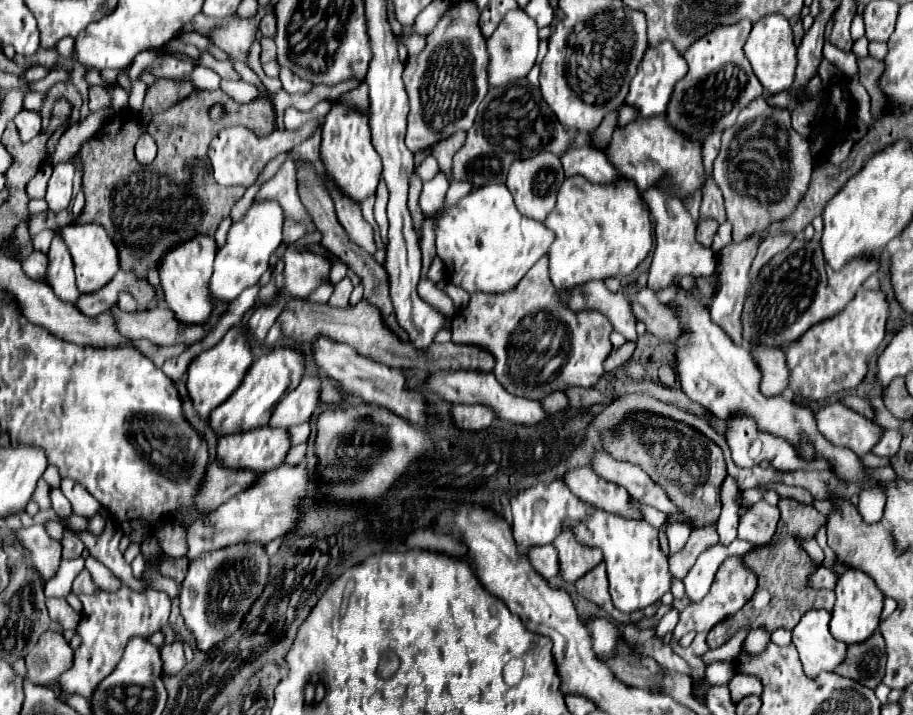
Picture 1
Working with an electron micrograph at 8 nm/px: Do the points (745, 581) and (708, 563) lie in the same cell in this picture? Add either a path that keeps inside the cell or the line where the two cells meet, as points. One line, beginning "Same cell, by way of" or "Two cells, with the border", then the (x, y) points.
Two cells, with the border (691, 603), (699, 602), (704, 599), (704, 596), (707, 596), (711, 585), (714, 583), (718, 568), (728, 558), (742, 557)

